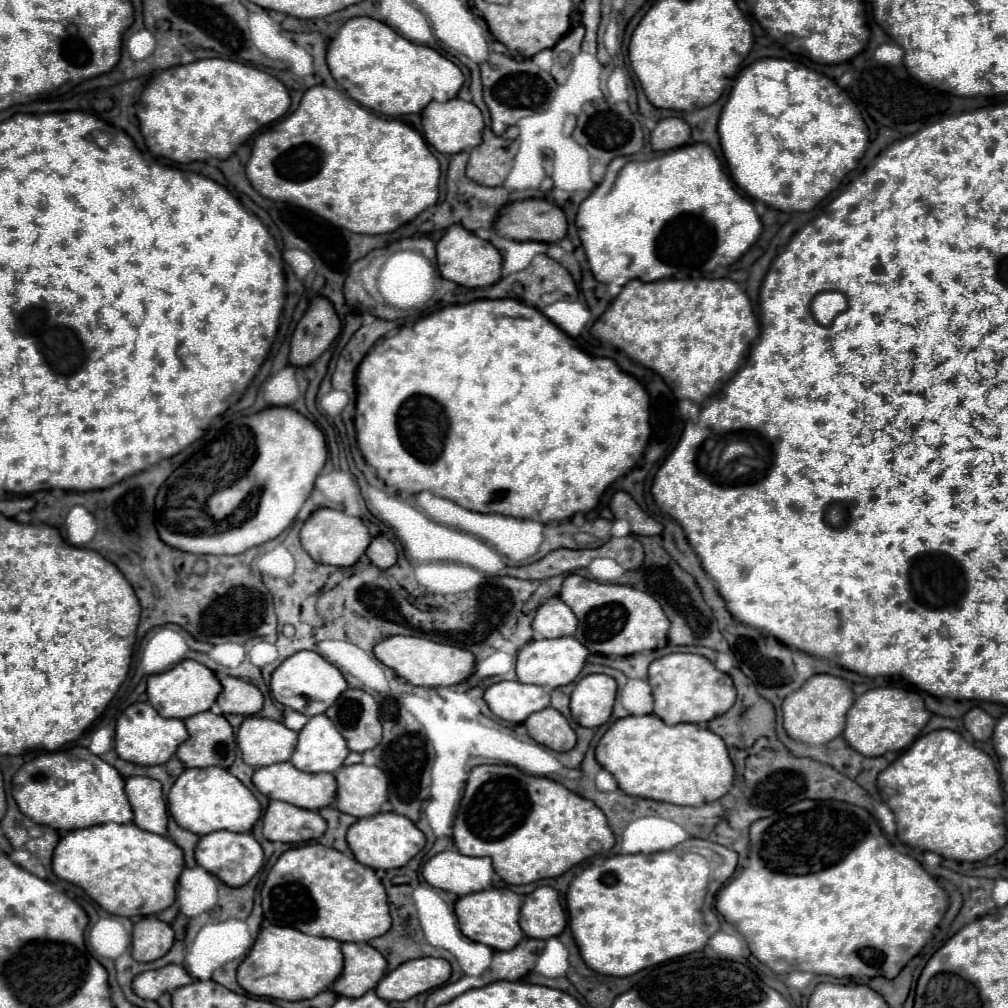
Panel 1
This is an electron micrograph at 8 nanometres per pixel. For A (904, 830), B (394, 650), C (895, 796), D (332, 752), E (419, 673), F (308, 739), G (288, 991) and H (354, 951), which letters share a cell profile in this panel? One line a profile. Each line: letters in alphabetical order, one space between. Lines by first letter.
A C
B E
D F
G
H

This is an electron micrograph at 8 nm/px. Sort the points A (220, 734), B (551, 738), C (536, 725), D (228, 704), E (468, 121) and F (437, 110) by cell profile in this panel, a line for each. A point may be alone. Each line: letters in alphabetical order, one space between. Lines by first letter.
A
B C
D
E F

